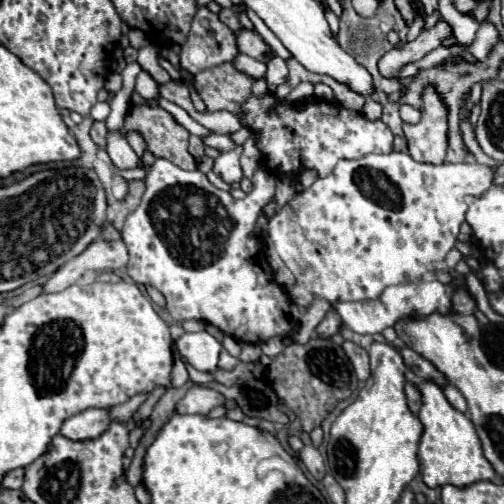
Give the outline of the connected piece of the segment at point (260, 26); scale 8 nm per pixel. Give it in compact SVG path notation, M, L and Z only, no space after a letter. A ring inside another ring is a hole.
M250 9L246 10L246 14L254 25L255 30L270 44L271 48L282 59L287 60L292 57L291 53L282 45L280 40L274 33L265 25L258 15Z

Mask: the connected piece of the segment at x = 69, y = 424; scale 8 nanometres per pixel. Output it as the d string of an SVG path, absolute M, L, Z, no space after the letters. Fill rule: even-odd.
M90 408L90 410L84 410L84 412L68 418L62 424L60 434L70 440L92 440L92 438L98 438L100 434L104 434L108 430L108 426L110 426L108 410Z

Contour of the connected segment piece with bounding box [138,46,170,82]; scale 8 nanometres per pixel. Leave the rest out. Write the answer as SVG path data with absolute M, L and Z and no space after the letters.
M154 46L140 48L138 50L138 62L156 82L170 82L170 74L164 68L160 68L160 64L158 64L158 52Z

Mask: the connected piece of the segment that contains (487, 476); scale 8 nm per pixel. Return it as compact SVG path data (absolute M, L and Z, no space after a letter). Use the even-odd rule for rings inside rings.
M434 380L420 382L418 392L422 394L422 408L418 412L418 418L424 426L420 446L418 446L418 458L422 462L424 482L430 488L436 488L444 484L464 486L478 480L494 480L496 472L492 470L492 466L482 454L482 446L470 418L458 412L454 406L450 406L442 388Z

